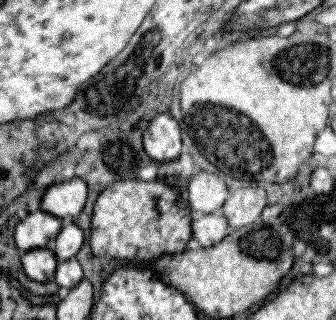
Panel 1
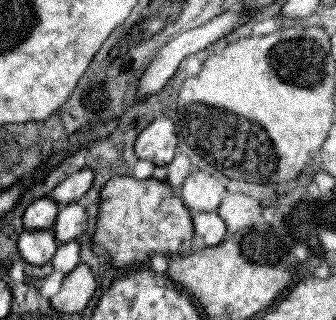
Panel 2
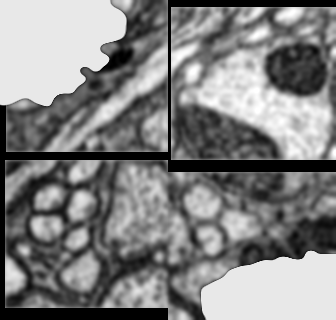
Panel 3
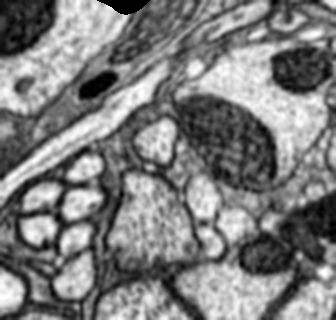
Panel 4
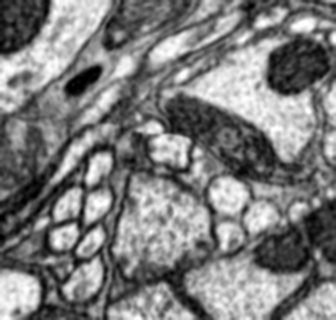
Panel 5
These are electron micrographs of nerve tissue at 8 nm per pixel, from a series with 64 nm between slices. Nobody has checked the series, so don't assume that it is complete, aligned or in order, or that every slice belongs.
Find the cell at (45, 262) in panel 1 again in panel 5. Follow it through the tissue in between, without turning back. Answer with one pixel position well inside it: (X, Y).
(63, 239)

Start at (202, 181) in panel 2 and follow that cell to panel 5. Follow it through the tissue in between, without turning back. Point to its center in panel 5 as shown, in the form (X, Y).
(230, 197)

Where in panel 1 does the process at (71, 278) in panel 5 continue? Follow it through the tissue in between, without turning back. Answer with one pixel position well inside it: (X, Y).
(78, 305)

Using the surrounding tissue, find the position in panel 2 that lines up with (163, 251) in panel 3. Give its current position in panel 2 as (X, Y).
(159, 261)

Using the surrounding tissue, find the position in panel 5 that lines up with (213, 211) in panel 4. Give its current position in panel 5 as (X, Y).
(239, 204)

